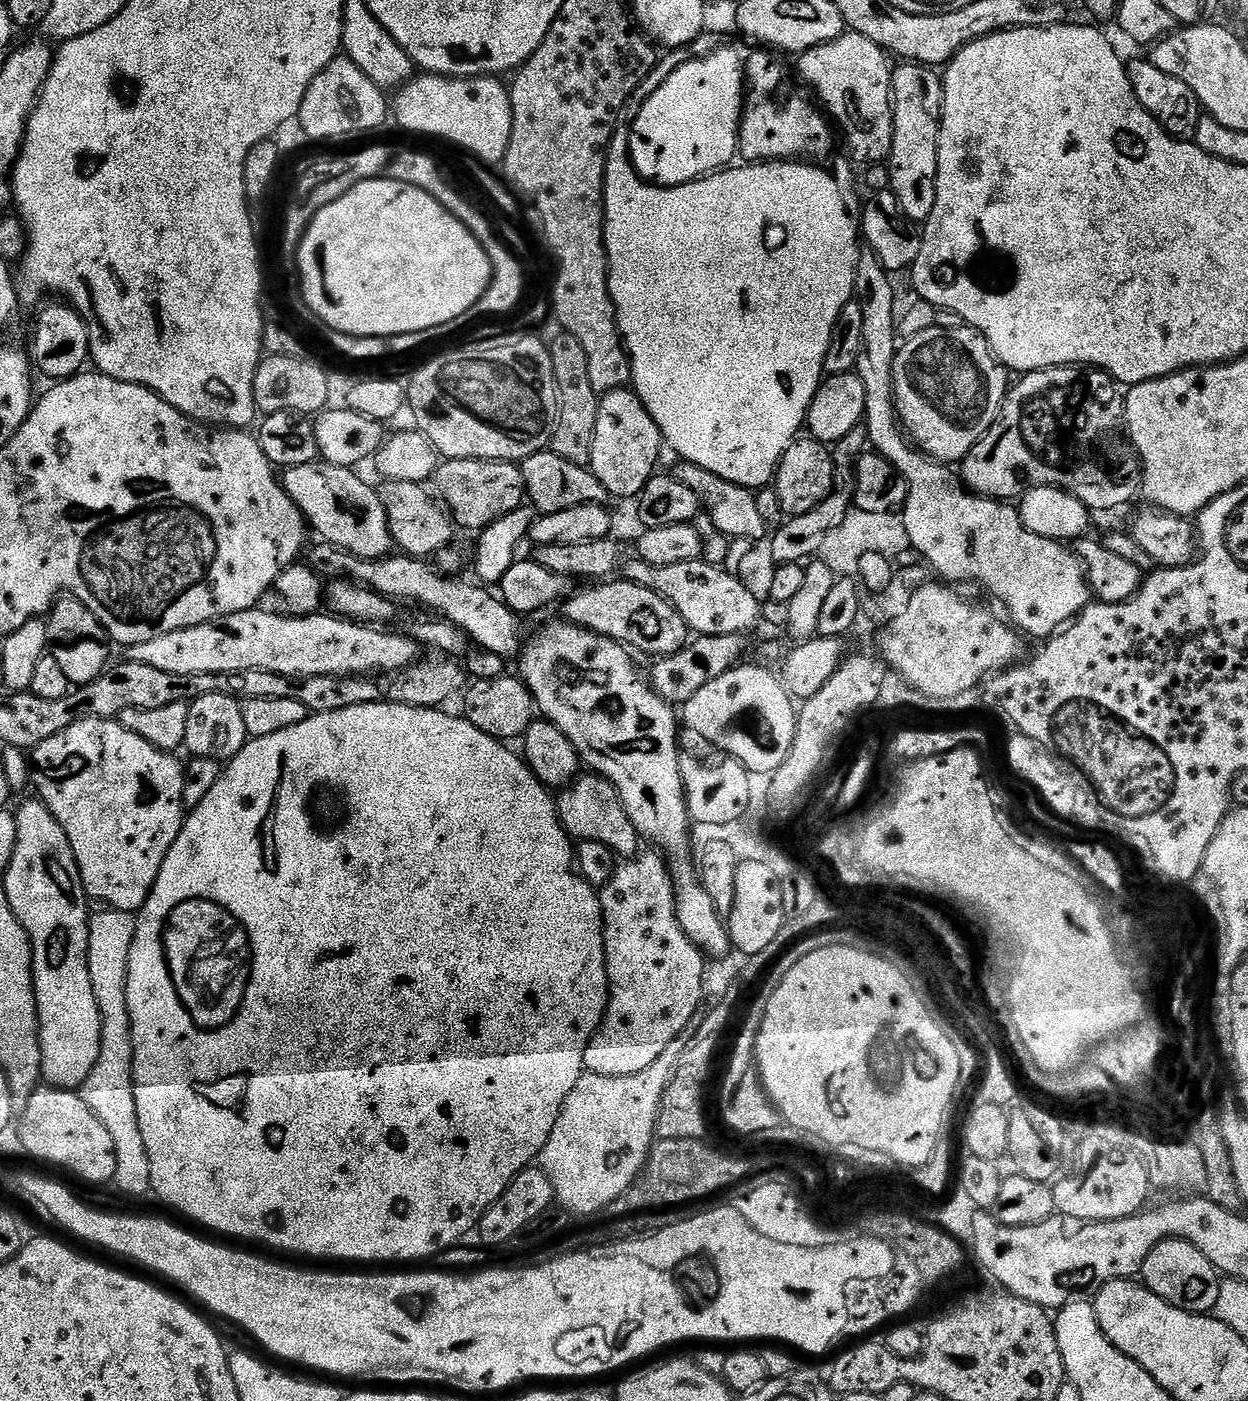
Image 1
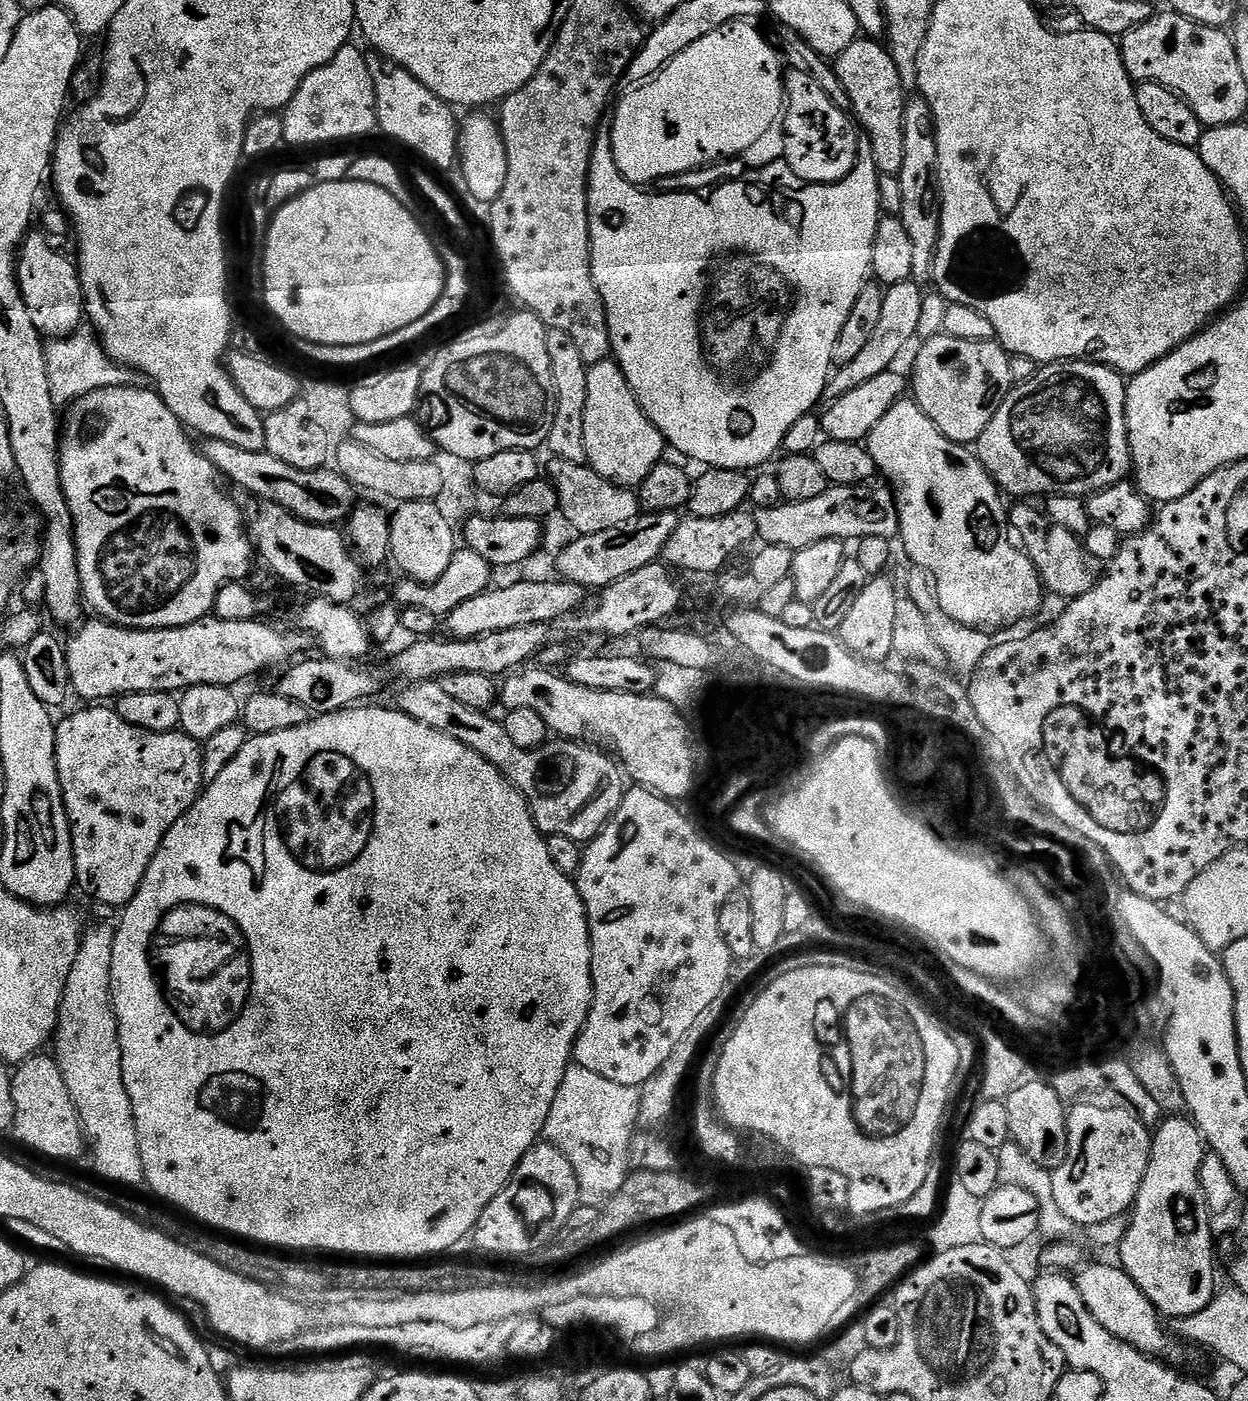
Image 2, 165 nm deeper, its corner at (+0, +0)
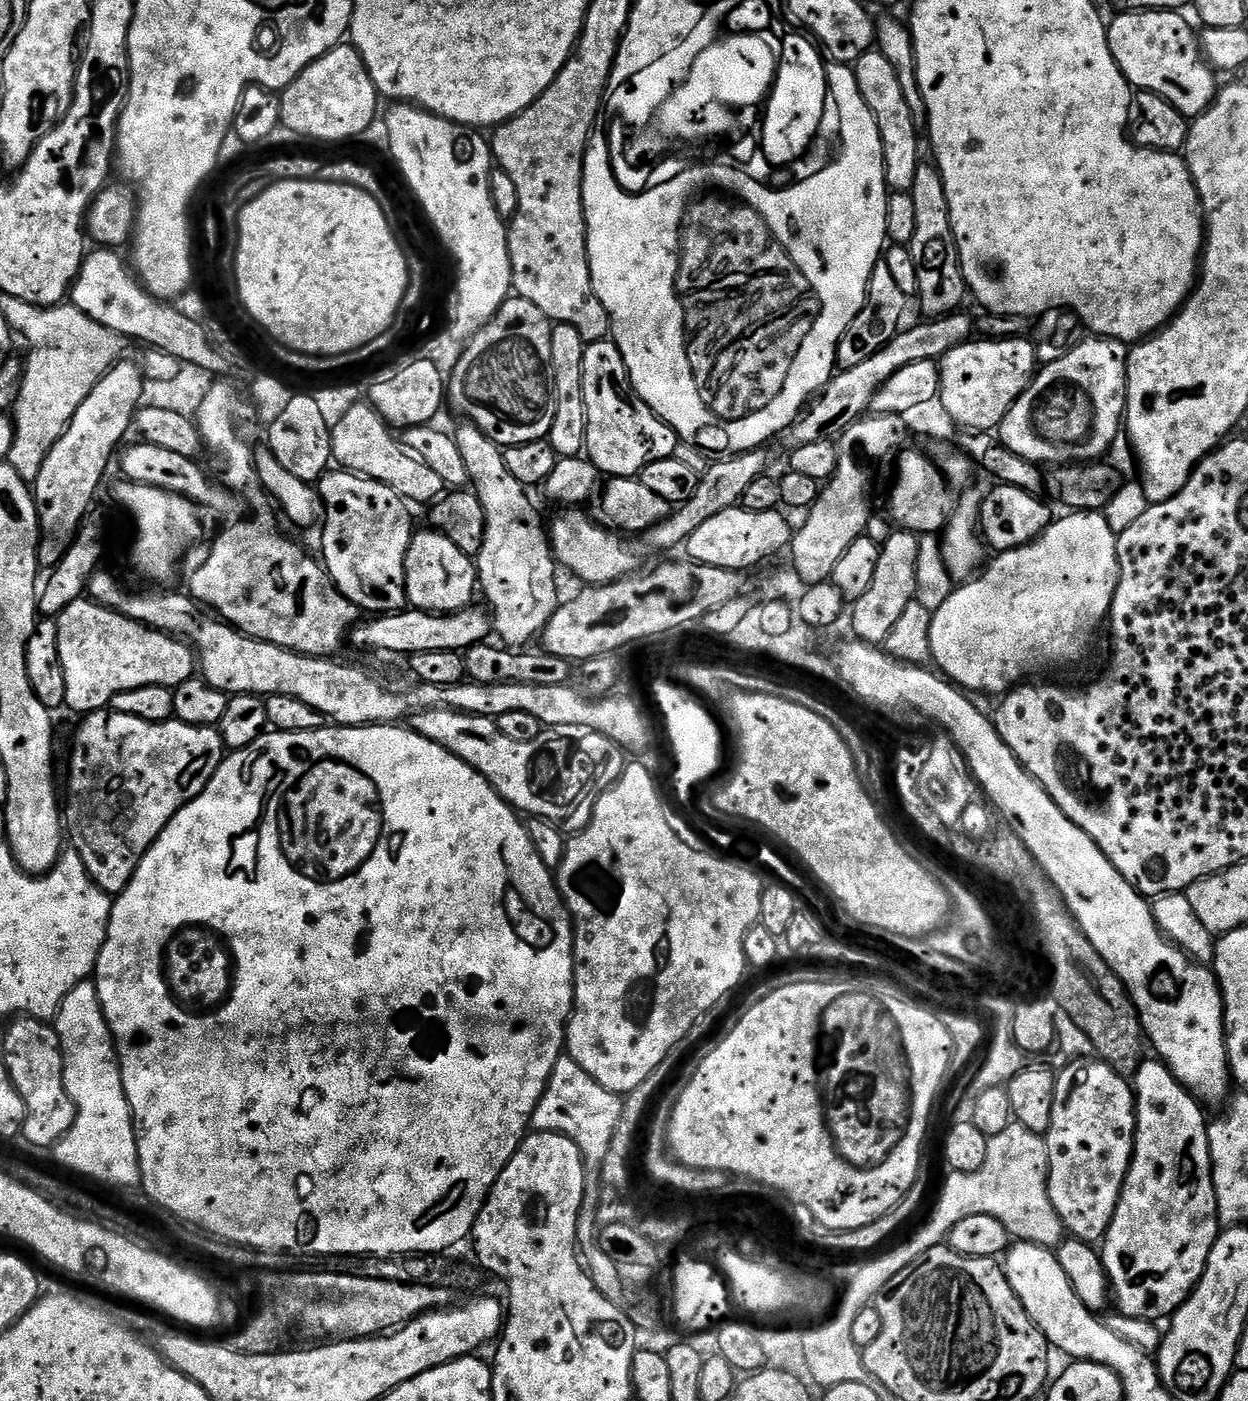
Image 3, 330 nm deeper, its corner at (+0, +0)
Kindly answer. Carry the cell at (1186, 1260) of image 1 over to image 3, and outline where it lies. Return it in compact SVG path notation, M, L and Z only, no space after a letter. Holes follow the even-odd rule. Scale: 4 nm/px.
M1148 1058L1141 1063L1134 1077L1134 1095L1136 1098L1136 1145L1132 1151L1132 1164L1128 1167L1128 1173L1124 1179L1124 1189L1120 1195L1120 1201L1114 1210L1114 1218L1102 1241L1102 1259L1104 1273L1108 1275L1110 1292L1114 1297L1114 1304L1120 1307L1121 1314L1129 1316L1132 1320L1160 1320L1163 1316L1164 1319L1171 1317L1172 1313L1178 1311L1188 1301L1188 1296L1196 1289L1196 1283L1202 1278L1202 1270L1206 1270L1206 1258L1210 1258L1210 1250L1222 1231L1218 1189L1212 1177L1214 1144L1208 1134L1209 1121L1204 1120L1205 1109L1200 1101L1176 1081L1172 1071L1159 1059Z

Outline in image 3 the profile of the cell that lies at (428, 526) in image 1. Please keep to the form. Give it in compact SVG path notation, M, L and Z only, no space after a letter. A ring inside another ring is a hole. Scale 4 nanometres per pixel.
M435 530L417 531L405 554L405 594L407 603L422 612L447 614L460 612L473 603L478 581L473 557L467 556L450 538Z

